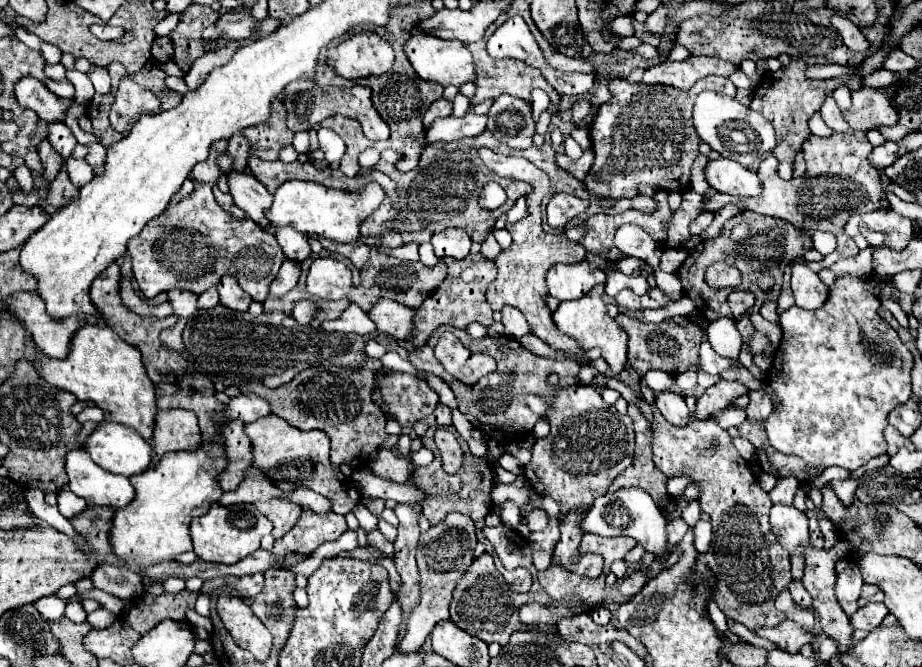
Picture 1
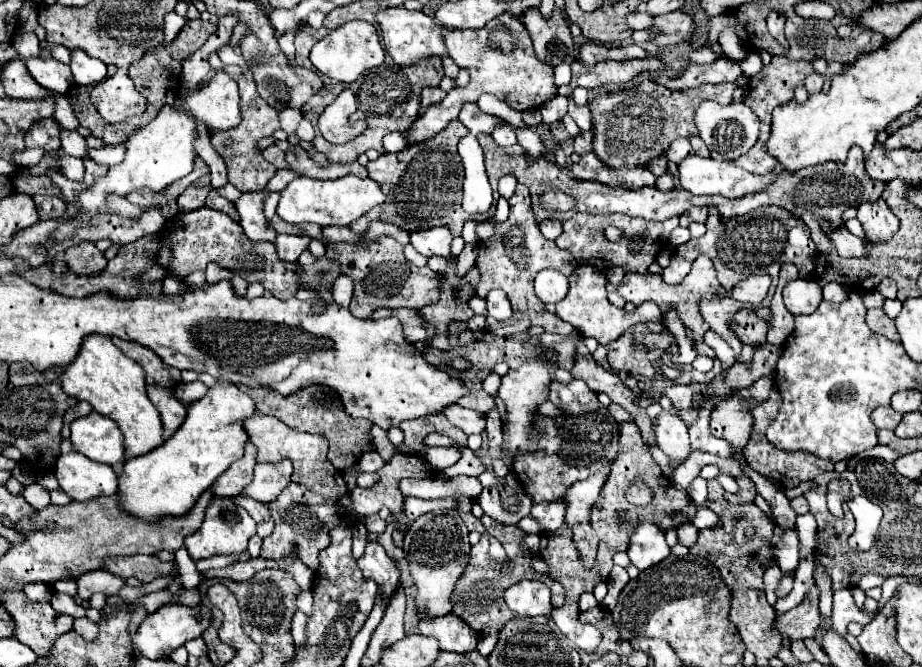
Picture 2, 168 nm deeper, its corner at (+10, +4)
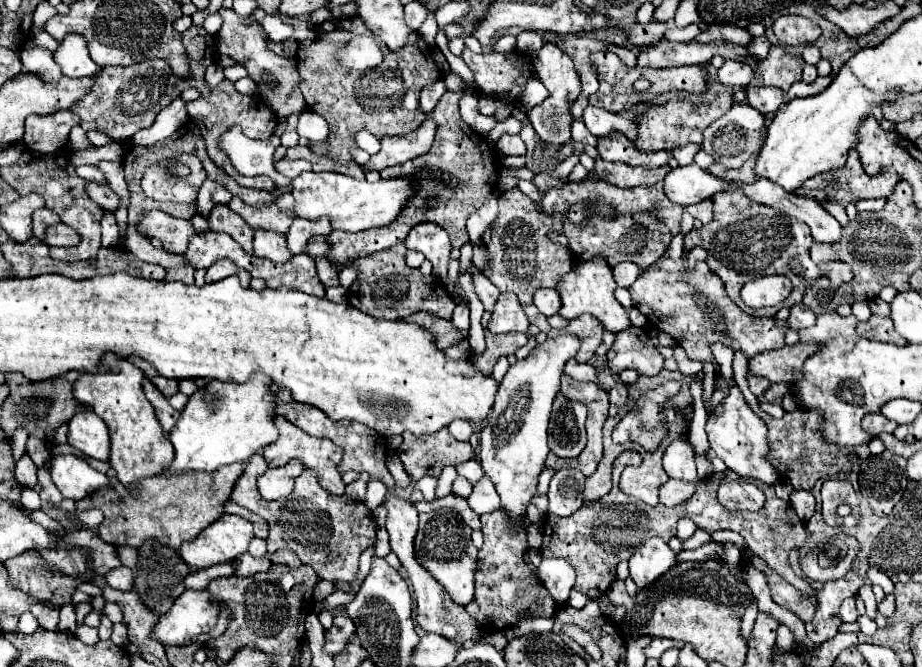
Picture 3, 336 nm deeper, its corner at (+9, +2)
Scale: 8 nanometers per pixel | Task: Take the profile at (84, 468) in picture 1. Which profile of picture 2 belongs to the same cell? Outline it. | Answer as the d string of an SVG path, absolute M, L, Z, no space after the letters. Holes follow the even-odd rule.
M78 452L60 454L54 466L60 488L78 502L98 496L114 496L118 492L118 478L112 466L92 462Z

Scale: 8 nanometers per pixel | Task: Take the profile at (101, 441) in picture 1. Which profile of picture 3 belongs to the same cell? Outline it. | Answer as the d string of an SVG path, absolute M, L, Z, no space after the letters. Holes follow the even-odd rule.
M77 412L69 420L69 432L67 432L67 442L83 452L89 458L95 460L109 460L109 432L105 422L95 414L95 412Z

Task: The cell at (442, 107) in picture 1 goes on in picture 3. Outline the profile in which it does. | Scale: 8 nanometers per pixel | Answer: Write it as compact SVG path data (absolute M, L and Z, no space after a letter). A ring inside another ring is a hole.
M437 80L435 84L429 84L421 90L421 108L427 110L427 114L437 106L437 102L441 100L441 96L445 94L445 82Z

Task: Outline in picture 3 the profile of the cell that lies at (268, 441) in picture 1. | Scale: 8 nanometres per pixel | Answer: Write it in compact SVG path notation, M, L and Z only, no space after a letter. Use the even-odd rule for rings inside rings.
M277 416L275 422L277 422L277 428L279 428L279 440L265 446L265 450L263 450L263 456L269 464L269 468L279 468L279 466L285 466L291 458L299 458L299 460L305 462L307 468L313 468L313 470L319 472L319 480L321 480L325 490L329 490L331 494L345 494L345 484L343 484L341 474L337 470L337 466L341 462L341 448L335 446L331 440L309 436L307 432L303 432L301 428L297 428L289 420L285 420L283 416Z

